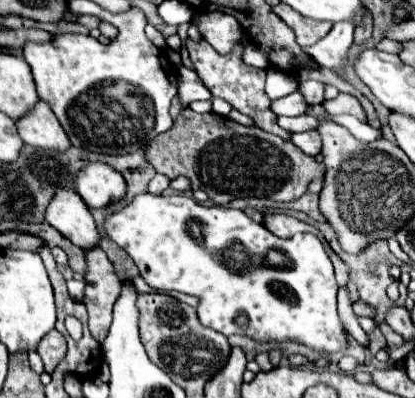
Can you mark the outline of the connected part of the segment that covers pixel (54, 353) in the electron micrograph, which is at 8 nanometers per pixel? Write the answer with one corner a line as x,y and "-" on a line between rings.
52,330
42,338
42,342
38,342
36,352
40,354
40,358
44,362
44,370
48,374
52,374
54,368
58,366
58,362
62,360
62,356
66,354
66,340
58,330

